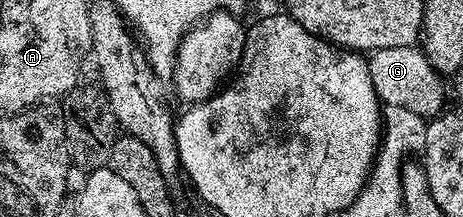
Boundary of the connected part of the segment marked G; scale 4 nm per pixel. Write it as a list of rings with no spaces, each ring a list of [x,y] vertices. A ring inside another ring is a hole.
[[[420,46],[399,49],[379,49],[367,55],[371,85],[385,107],[402,106],[424,117],[436,117],[446,110],[447,83],[443,76],[427,61]]]

